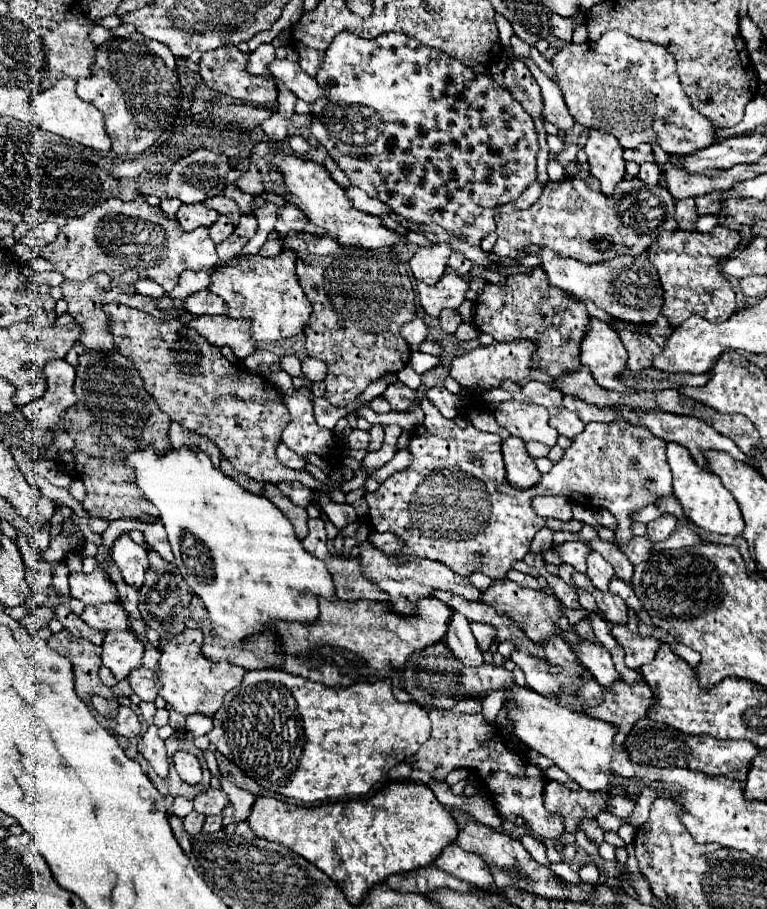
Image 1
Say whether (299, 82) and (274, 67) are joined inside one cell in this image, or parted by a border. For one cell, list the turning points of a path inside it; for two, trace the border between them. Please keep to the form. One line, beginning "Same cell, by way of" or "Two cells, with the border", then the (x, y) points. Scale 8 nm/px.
Same cell, by way of (296, 84)

